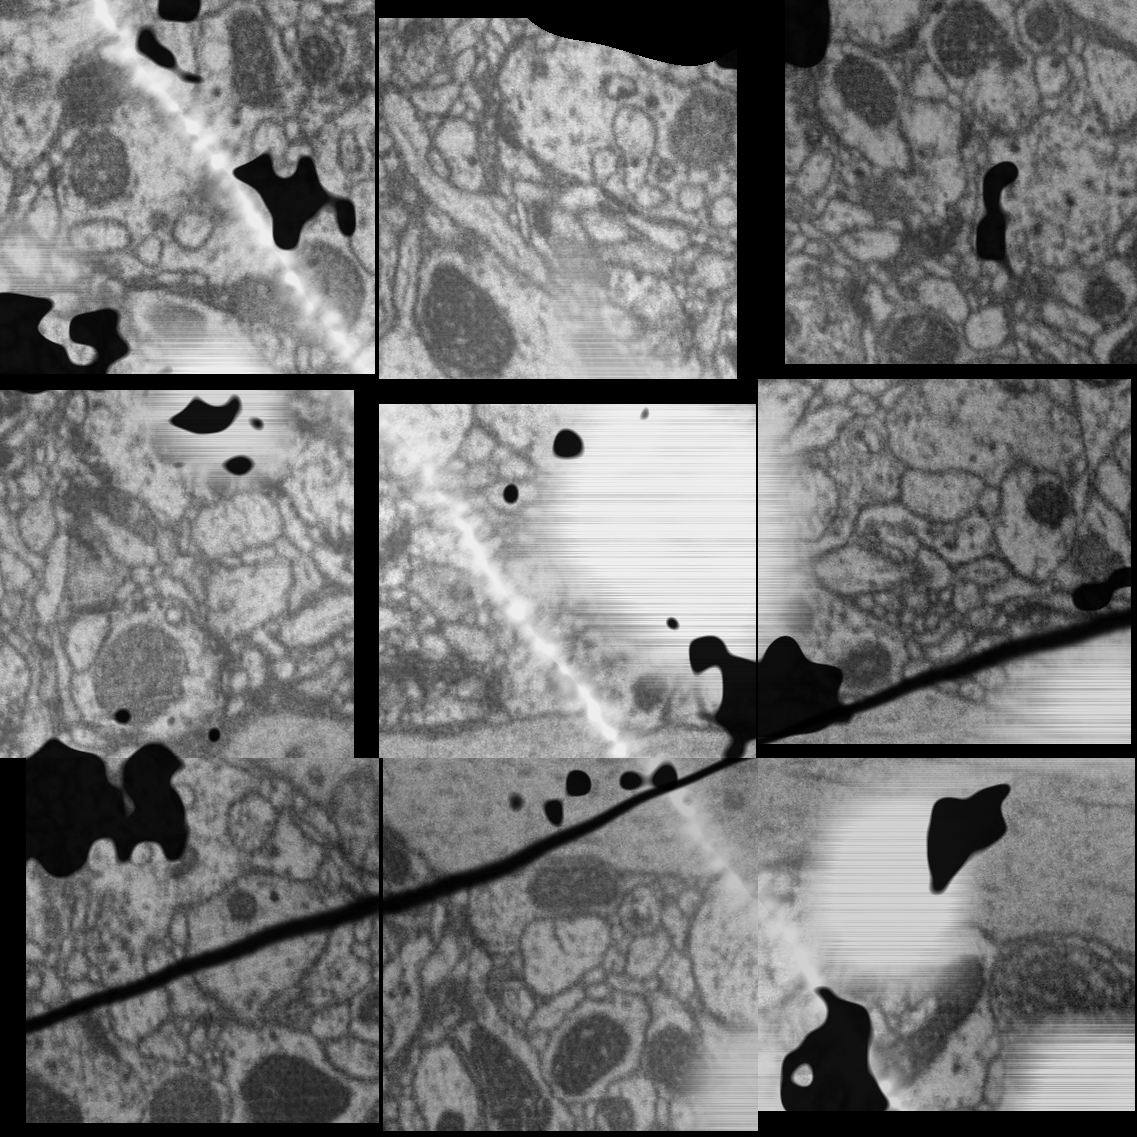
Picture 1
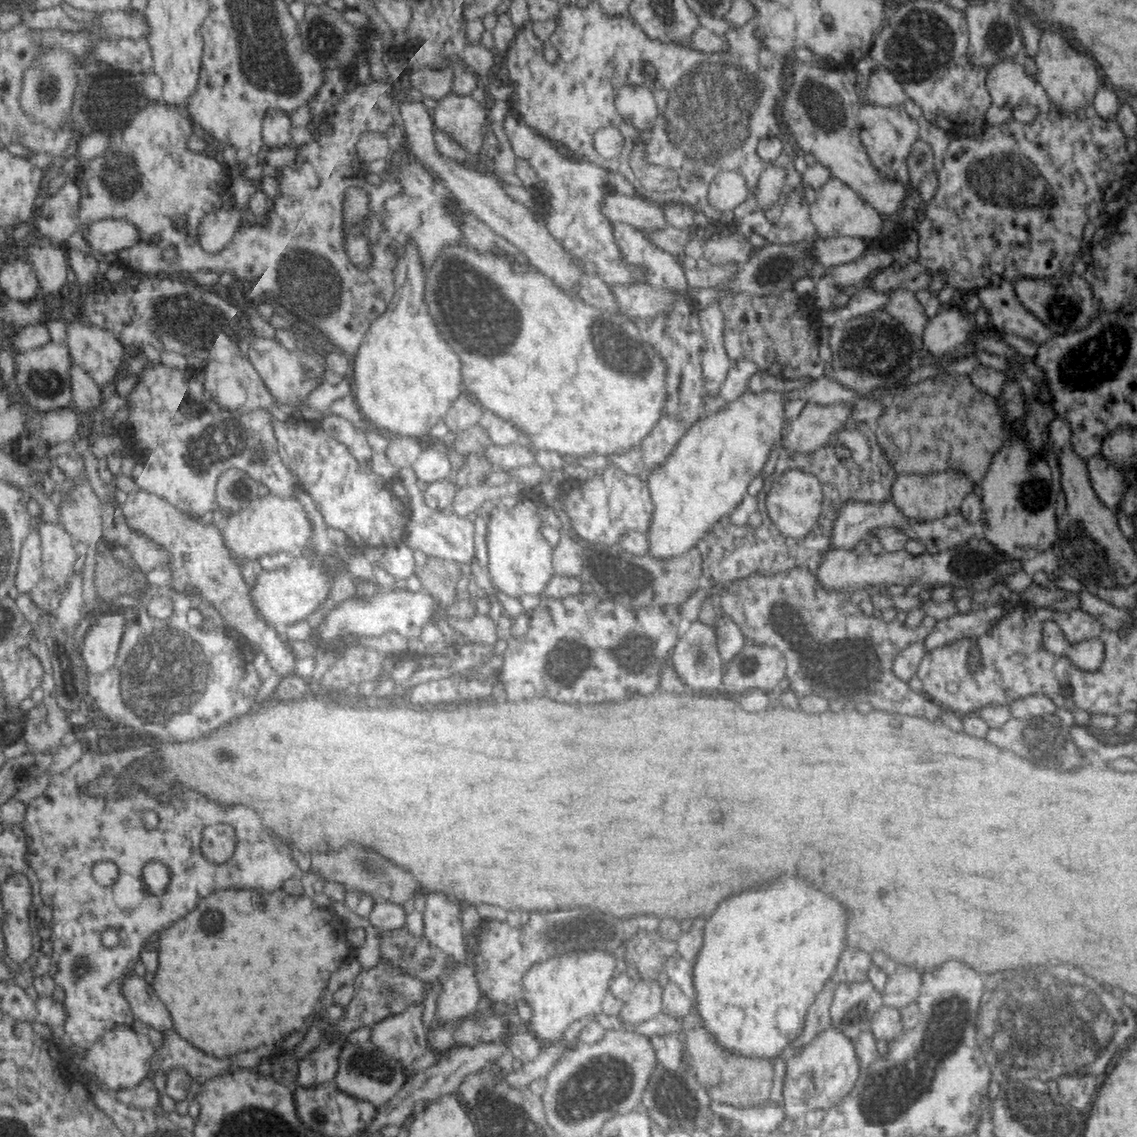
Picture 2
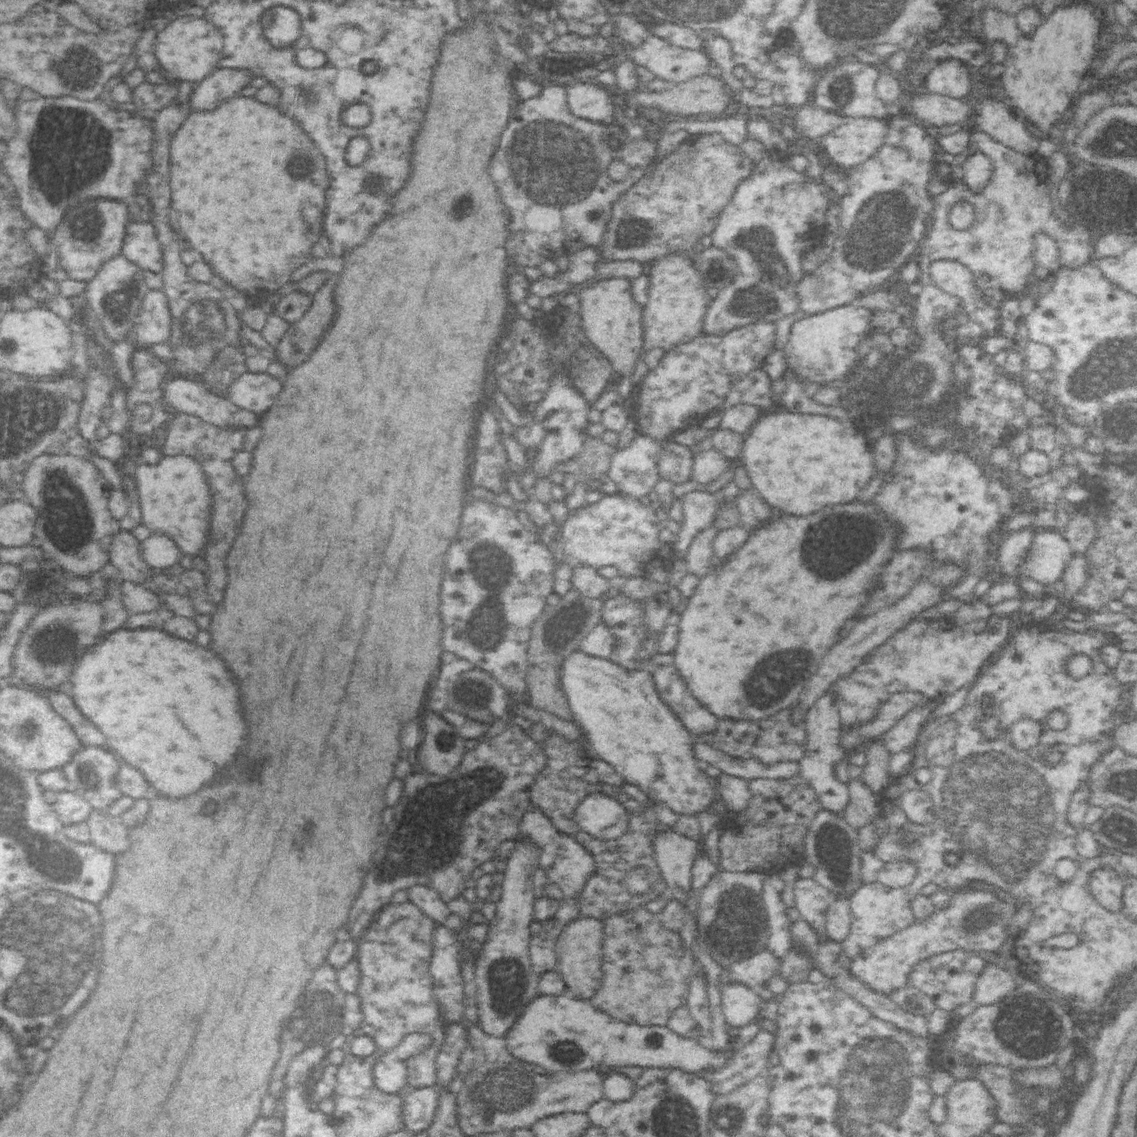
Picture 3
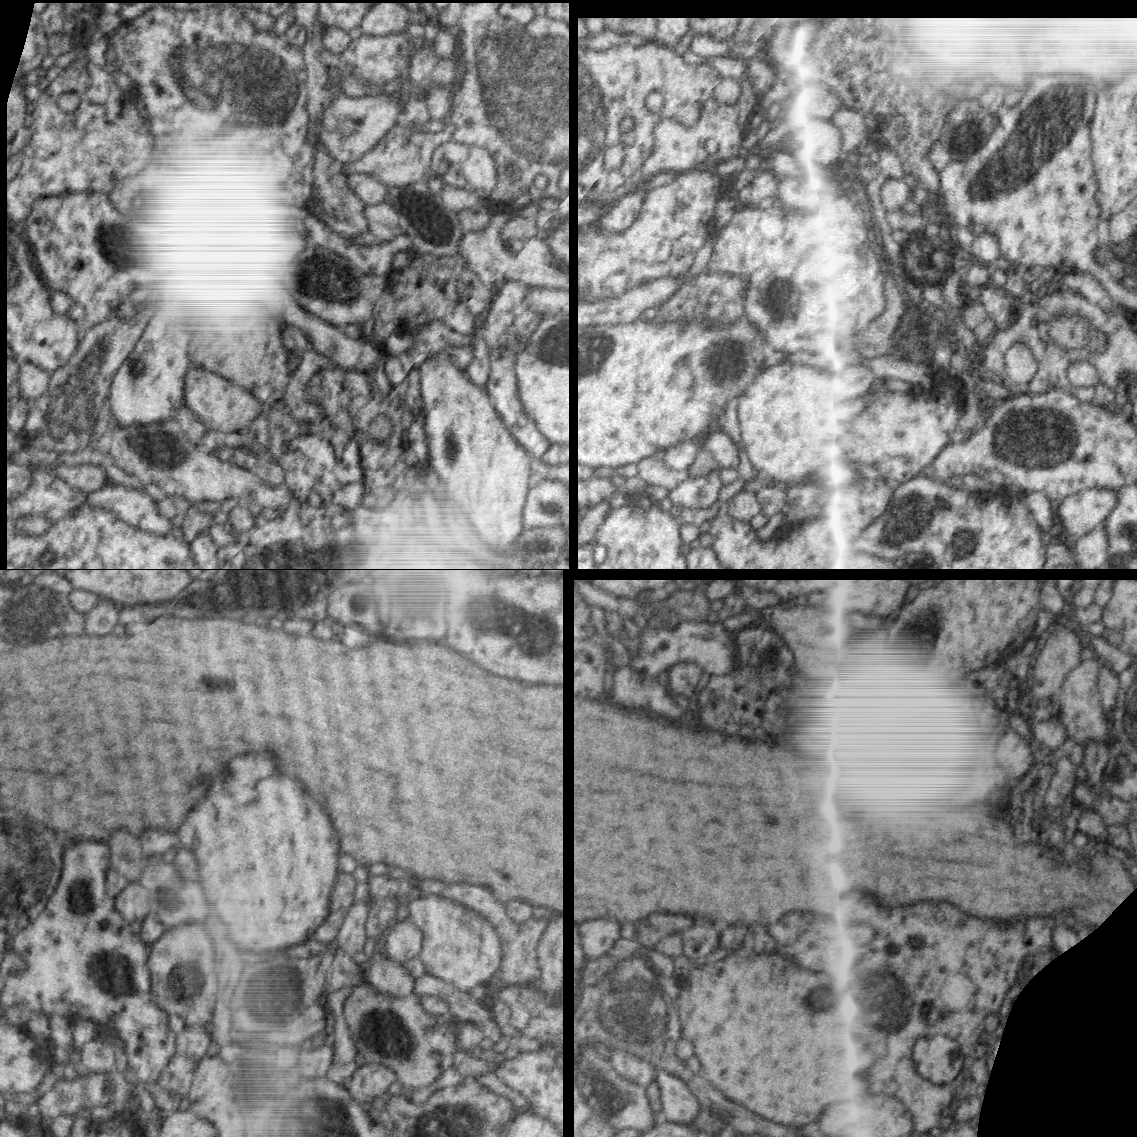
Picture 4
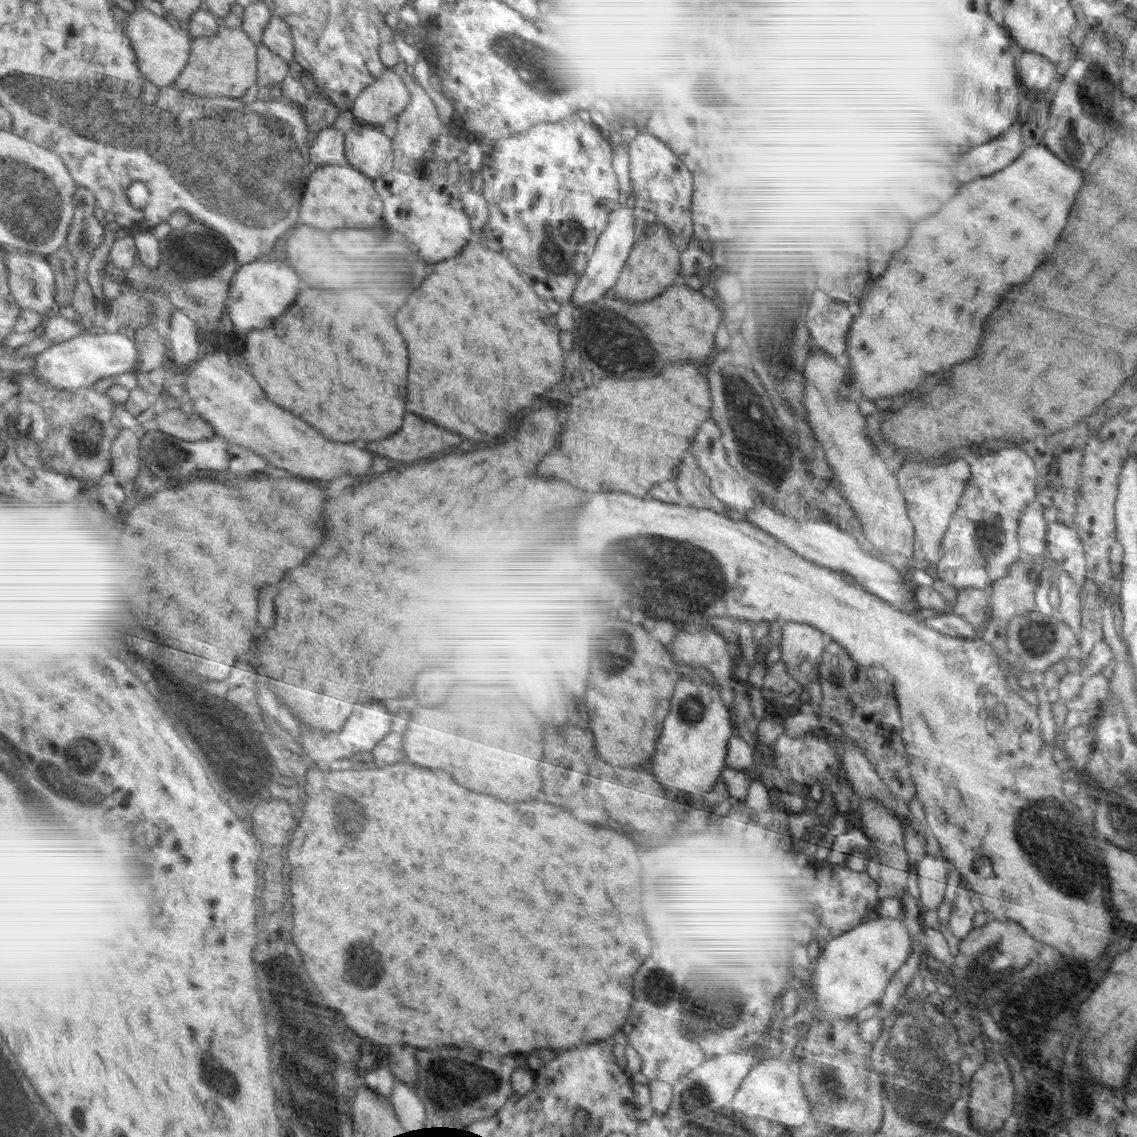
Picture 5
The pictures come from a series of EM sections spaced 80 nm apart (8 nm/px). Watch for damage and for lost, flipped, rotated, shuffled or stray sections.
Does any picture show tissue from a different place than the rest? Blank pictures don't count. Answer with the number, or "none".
5

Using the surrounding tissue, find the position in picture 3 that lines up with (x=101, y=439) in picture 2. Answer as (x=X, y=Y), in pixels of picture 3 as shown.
(x=776, y=126)

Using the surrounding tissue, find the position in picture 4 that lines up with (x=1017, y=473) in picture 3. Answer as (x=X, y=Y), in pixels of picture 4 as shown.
(x=874, y=207)

